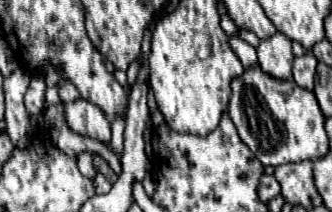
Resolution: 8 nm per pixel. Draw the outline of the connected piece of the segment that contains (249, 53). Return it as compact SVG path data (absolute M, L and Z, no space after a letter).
M232 35L232 37L230 37L230 45L232 45L234 53L240 57L240 61L242 61L242 65L244 65L246 69L252 69L252 67L256 67L256 65L258 65L256 49L254 49L252 45L248 45L246 41L238 39L236 35Z

